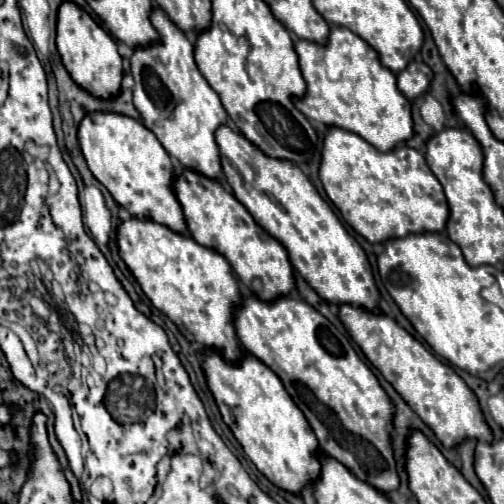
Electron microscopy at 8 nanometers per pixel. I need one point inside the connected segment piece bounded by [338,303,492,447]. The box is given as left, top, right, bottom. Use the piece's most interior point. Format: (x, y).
(443, 401)

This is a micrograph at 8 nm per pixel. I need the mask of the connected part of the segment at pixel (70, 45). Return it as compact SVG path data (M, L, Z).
M64 1L58 7L56 23L56 47L66 71L72 79L96 97L112 97L120 91L122 81L122 57L116 49L116 41L76 3Z

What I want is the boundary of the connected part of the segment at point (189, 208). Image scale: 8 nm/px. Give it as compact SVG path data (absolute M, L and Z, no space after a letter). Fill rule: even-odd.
M184 167L174 179L174 193L192 239L222 253L244 285L252 285L252 281L258 279L262 283L262 289L258 291L260 299L270 301L280 295L288 295L294 289L294 269L284 247L252 219L248 209L230 191L226 191L218 179L210 179Z

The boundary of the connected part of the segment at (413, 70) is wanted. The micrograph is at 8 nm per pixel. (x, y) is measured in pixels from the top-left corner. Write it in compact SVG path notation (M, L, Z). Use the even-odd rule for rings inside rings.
M410 61L408 67L396 75L396 79L398 79L398 89L408 99L416 99L426 93L432 79L432 69L426 63Z

